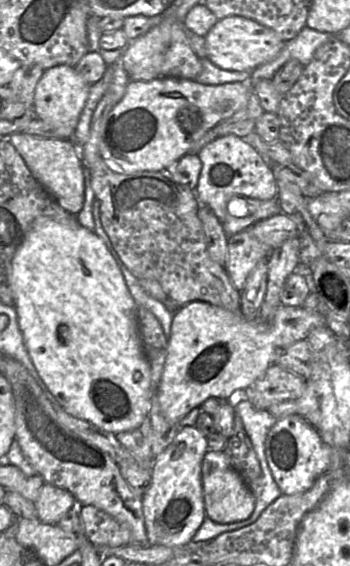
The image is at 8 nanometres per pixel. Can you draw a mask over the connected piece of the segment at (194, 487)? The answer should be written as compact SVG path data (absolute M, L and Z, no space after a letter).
M195 426L180 428L173 441L154 459L151 483L142 495L142 509L150 546L177 547L192 540L206 515L202 461L209 450L206 437Z

